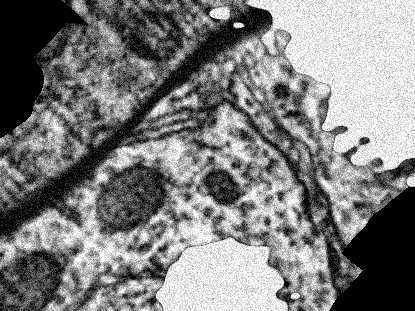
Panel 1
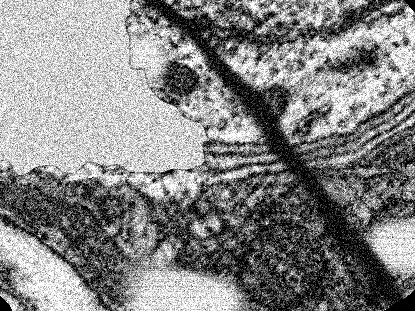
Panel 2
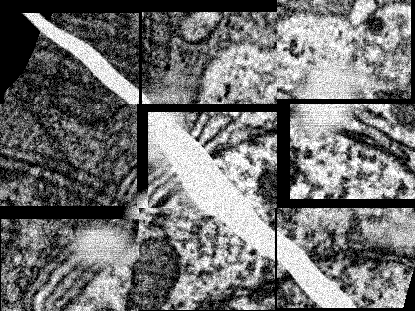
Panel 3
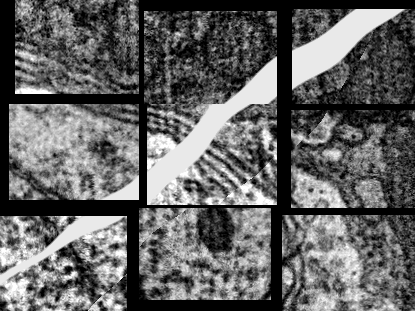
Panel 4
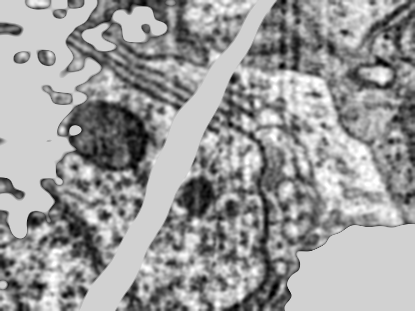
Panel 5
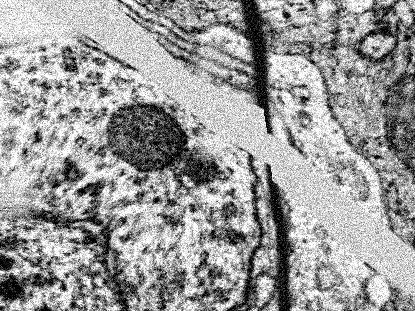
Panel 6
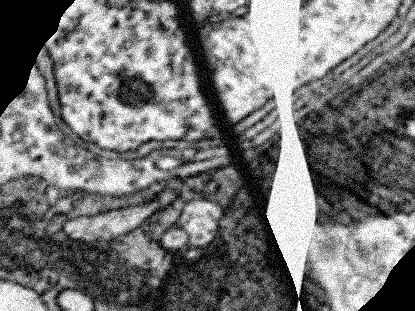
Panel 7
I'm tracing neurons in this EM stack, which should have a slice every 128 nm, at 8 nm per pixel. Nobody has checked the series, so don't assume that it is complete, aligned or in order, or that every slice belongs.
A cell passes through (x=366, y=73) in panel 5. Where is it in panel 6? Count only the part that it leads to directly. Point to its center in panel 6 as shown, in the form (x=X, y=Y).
(x=375, y=46)

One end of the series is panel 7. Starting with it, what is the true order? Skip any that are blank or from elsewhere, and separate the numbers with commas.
7, 4, 2, 3, 1, 5, 6

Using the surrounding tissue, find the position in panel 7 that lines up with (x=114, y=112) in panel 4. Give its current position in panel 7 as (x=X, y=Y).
(x=268, y=118)

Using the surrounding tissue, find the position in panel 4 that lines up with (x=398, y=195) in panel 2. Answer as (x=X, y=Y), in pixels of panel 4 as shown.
(x=70, y=5)

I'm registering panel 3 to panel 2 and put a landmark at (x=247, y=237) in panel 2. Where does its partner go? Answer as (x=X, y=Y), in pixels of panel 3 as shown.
(x=152, y=89)

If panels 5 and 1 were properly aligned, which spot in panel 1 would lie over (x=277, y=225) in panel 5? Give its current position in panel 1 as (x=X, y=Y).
(x=281, y=143)

